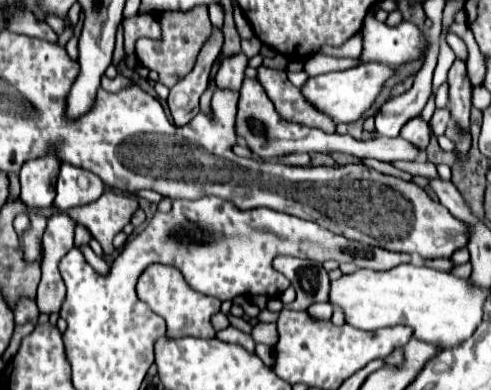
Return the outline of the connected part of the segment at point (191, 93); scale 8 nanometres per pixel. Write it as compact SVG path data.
M213 29L209 41L203 45L197 57L193 71L187 73L187 77L179 79L175 87L171 87L167 105L175 125L187 125L199 113L199 97L207 89L207 77L211 73L213 61L221 53L221 45L223 45L223 33Z

